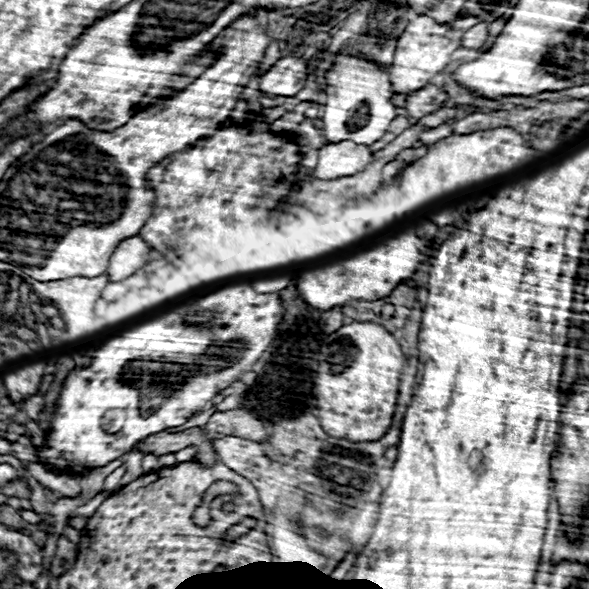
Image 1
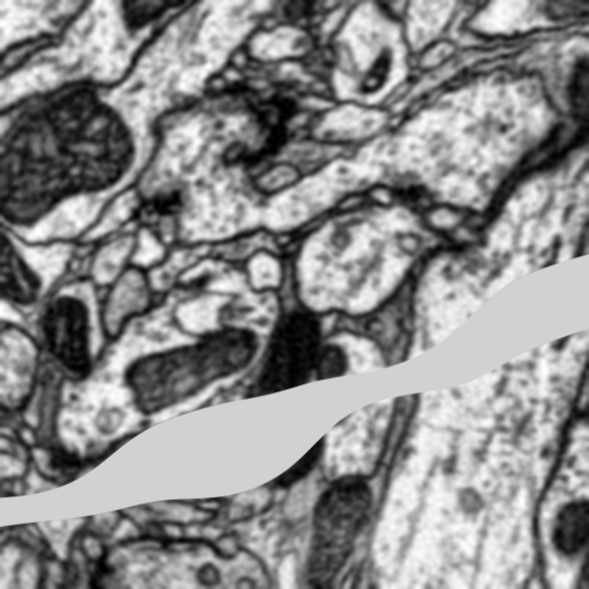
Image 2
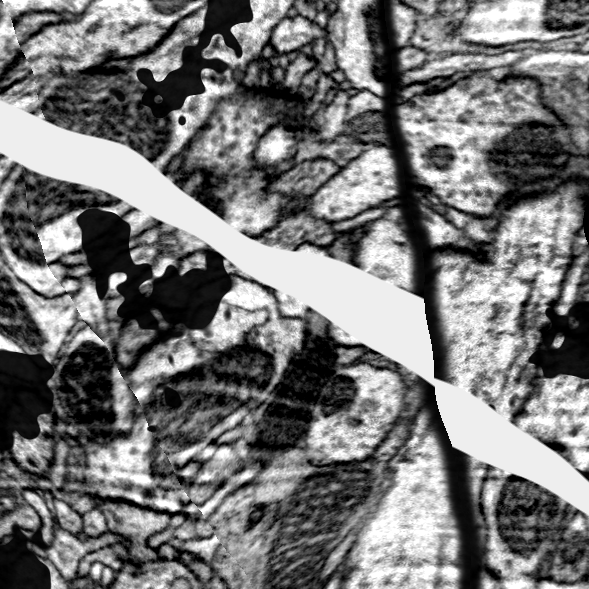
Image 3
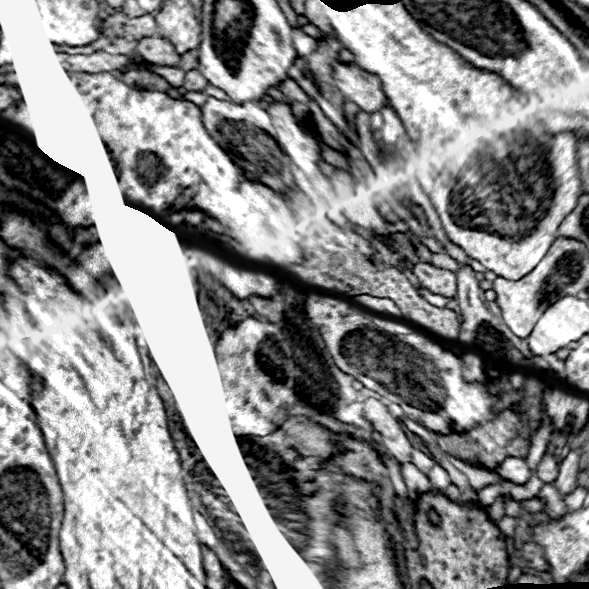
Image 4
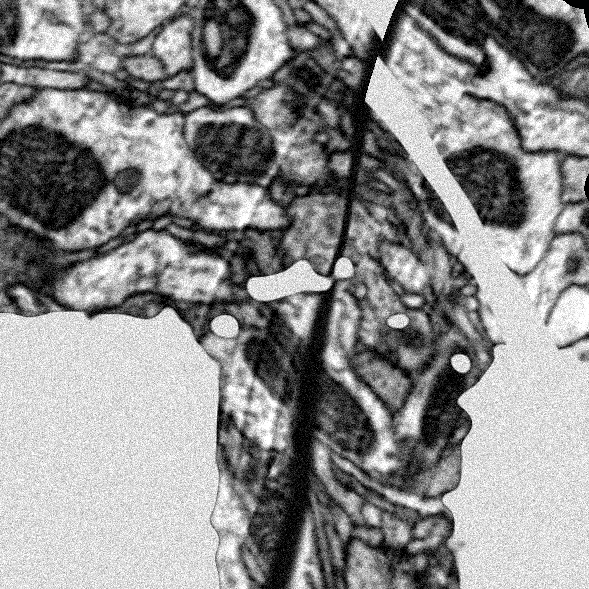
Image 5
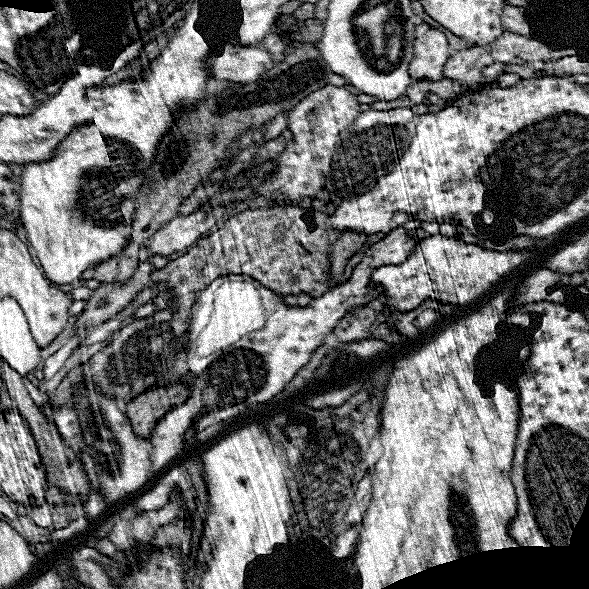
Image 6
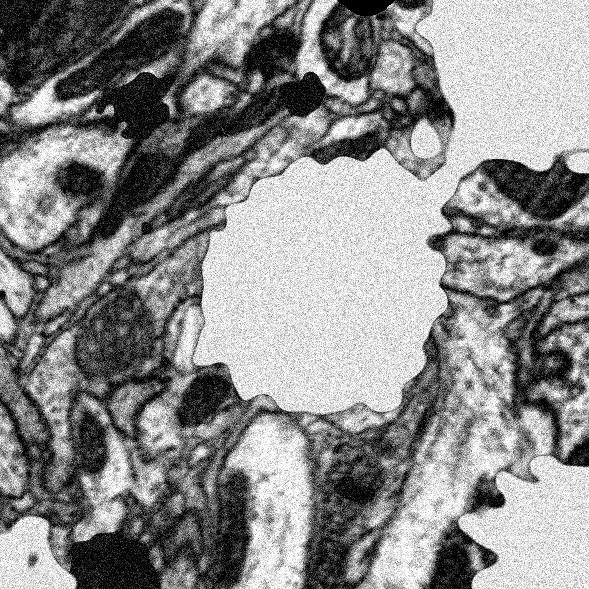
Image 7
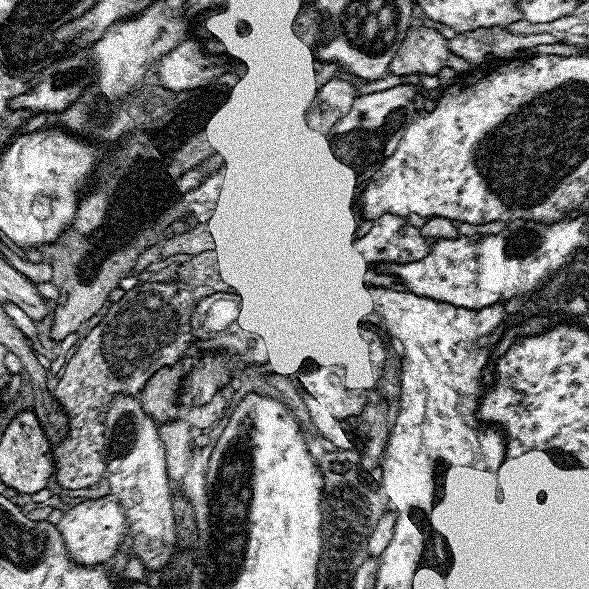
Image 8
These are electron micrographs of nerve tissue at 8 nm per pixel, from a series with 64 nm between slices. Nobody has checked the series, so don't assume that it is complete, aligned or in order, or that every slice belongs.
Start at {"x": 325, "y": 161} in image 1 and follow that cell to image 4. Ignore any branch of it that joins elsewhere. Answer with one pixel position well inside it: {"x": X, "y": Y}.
{"x": 245, "y": 135}

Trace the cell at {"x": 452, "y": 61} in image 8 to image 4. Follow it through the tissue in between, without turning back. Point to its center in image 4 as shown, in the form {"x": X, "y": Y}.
{"x": 179, "y": 19}

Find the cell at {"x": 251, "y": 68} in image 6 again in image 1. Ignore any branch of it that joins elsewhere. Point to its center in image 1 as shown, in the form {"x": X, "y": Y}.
{"x": 288, "y": 77}

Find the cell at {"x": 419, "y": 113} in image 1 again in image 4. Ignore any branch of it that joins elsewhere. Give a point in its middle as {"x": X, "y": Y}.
{"x": 155, "y": 49}

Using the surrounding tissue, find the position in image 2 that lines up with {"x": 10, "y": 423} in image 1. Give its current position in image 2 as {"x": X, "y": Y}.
{"x": 4, "y": 423}

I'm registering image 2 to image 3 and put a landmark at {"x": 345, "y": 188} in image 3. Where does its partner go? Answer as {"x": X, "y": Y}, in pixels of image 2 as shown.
{"x": 298, "y": 201}

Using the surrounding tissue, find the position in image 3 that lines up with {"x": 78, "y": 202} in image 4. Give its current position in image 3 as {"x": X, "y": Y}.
{"x": 485, "y": 199}

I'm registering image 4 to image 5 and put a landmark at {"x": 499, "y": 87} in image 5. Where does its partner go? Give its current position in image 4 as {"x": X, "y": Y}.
{"x": 547, "y": 73}

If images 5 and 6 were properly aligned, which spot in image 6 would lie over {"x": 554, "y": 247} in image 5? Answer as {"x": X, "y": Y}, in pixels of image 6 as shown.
{"x": 26, "y": 254}

